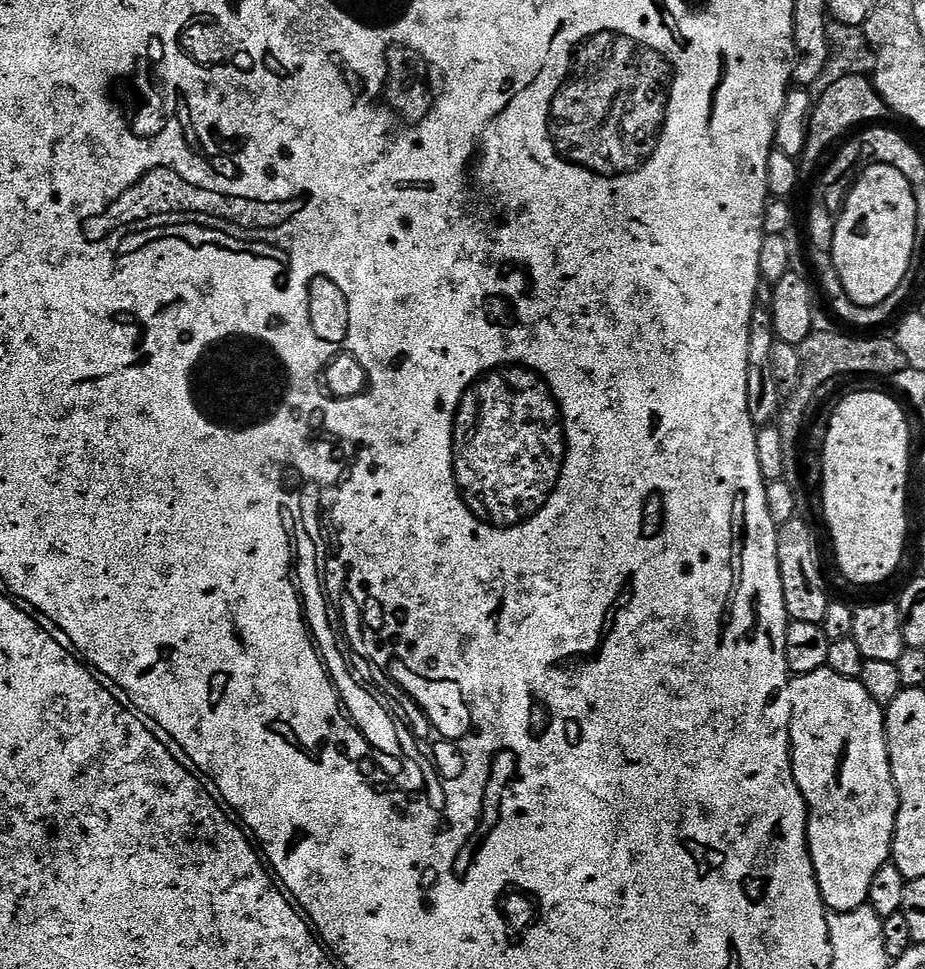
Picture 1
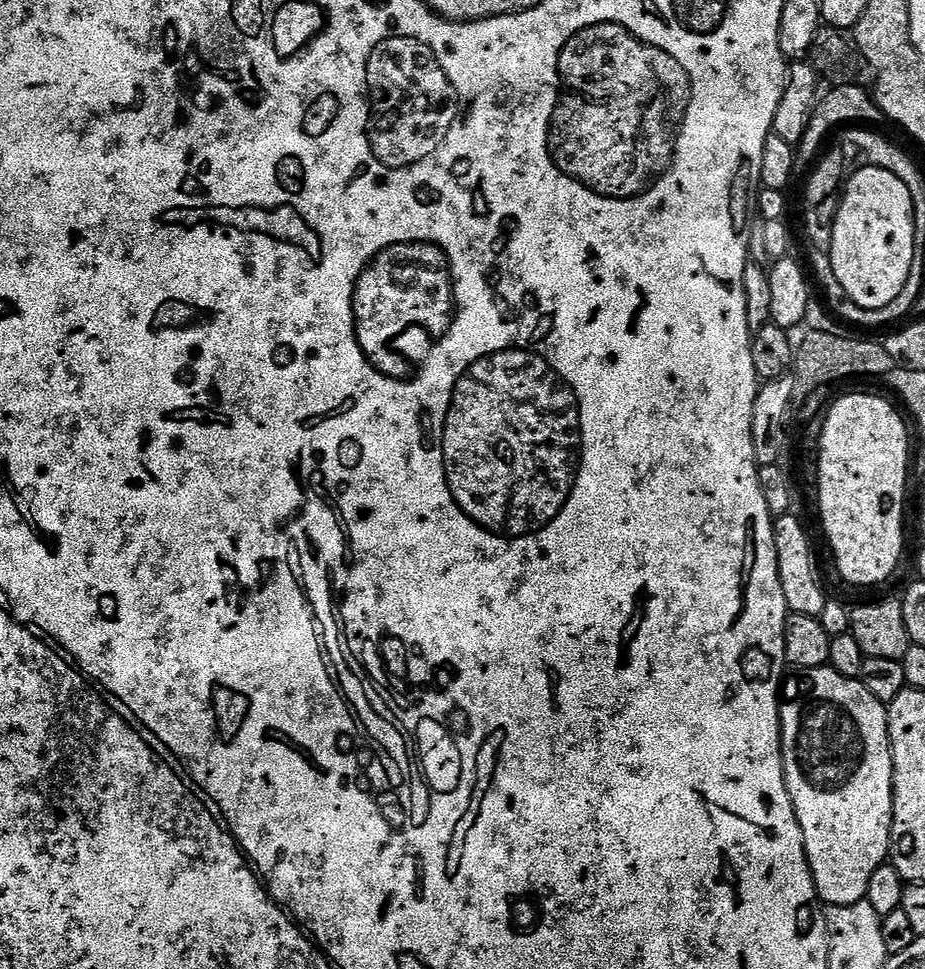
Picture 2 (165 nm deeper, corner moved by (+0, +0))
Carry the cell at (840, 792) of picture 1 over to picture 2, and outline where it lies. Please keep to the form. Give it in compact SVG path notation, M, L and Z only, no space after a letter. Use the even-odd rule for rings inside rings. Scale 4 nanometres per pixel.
M831 666L806 668L792 675L783 681L780 706L780 752L784 756L786 790L804 835L817 897L828 906L850 906L864 899L870 874L886 863L892 847L892 743L888 737L888 709L866 690L862 681L846 678Z

